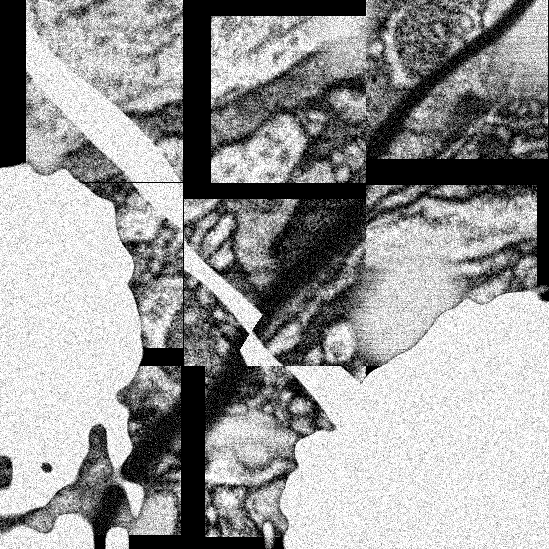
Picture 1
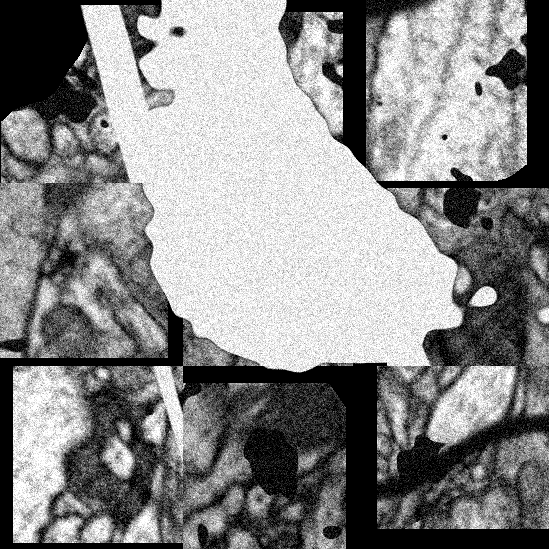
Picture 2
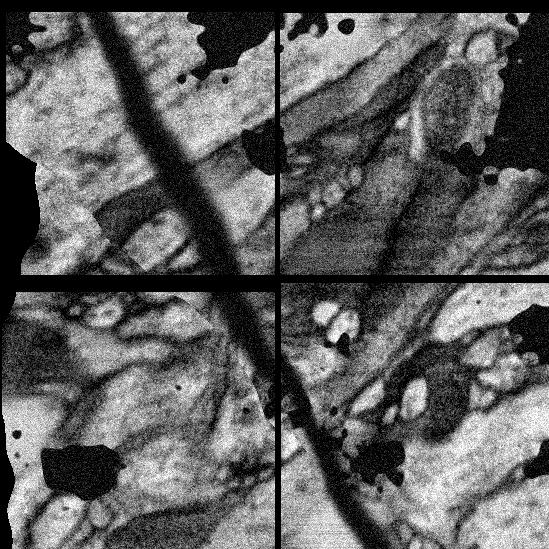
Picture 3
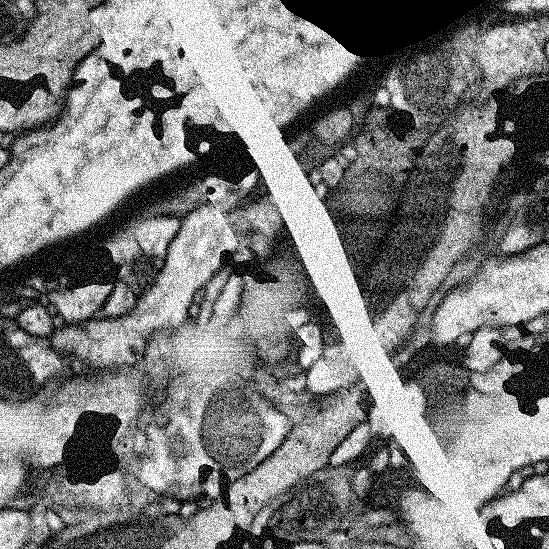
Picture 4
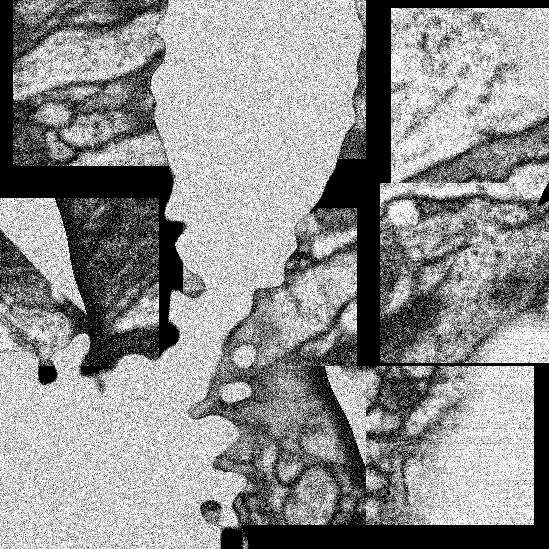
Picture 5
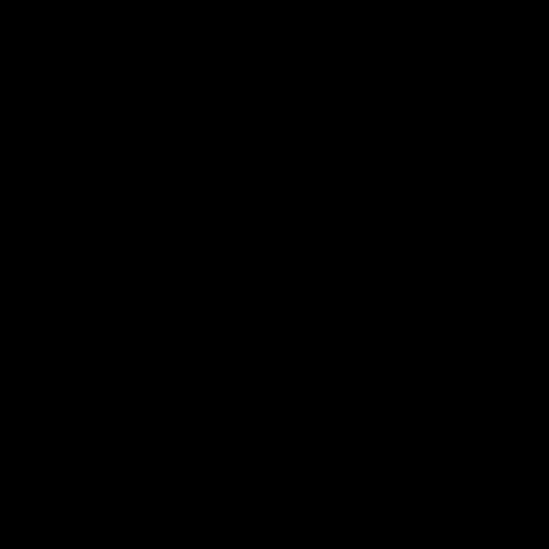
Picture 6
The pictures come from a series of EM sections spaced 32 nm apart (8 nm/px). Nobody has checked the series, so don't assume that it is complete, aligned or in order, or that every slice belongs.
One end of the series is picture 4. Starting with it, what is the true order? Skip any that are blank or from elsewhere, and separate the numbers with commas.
4, 1, 3, 2, 5

